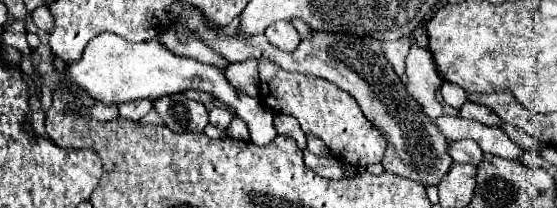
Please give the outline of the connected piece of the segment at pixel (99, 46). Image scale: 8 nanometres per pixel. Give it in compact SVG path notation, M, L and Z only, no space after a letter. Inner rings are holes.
M102 33L88 41L78 61L68 63L64 75L72 87L82 89L94 101L100 101L104 105L120 105L120 103L128 103L134 99L158 99L162 95L172 95L172 93L180 93L188 89L208 91L218 101L226 103L240 119L244 119L244 123L248 125L252 143L262 147L262 145L268 145L276 137L273 110L259 97L250 97L234 89L228 83L226 75L220 73L218 67L174 55L168 49L164 49L158 41L130 43L126 39L120 39L114 33Z

